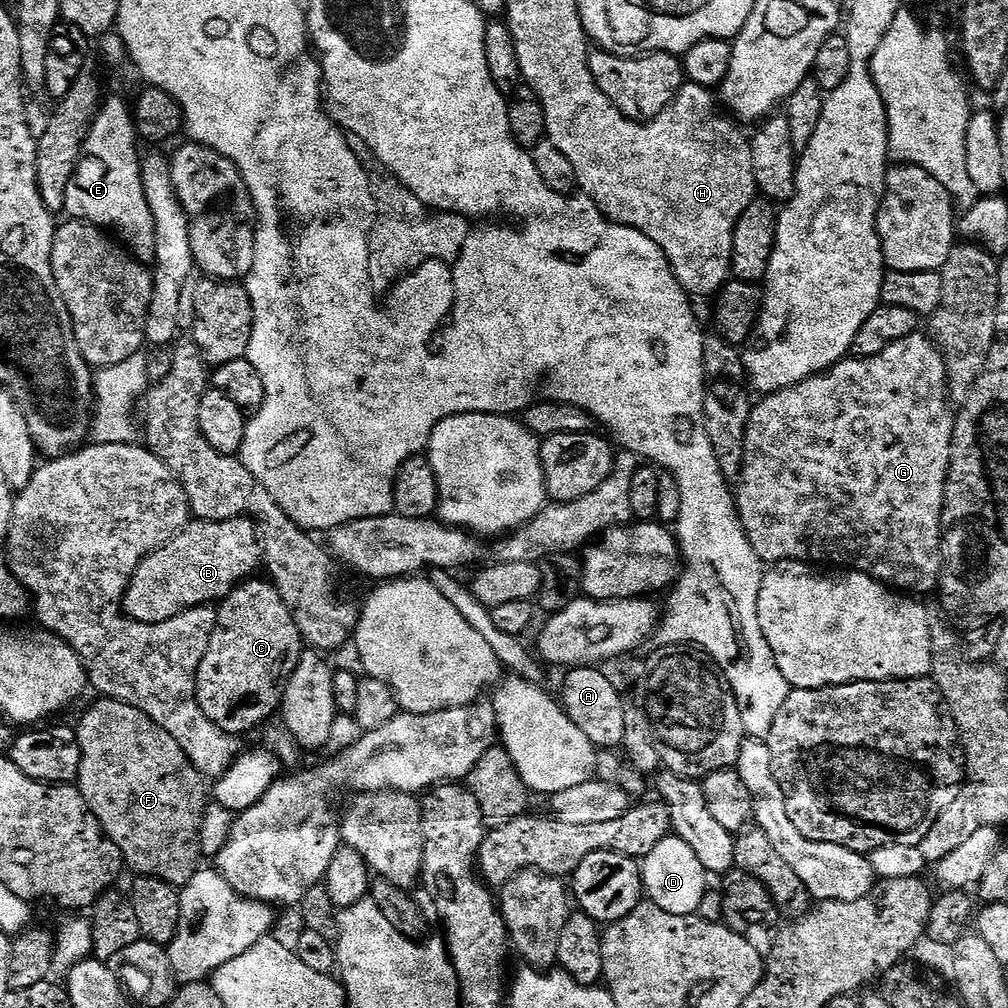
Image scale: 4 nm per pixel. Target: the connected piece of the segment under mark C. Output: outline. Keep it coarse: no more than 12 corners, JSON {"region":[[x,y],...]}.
{"region":[[267,579],[216,608],[202,714],[243,737],[280,711],[305,652]]}

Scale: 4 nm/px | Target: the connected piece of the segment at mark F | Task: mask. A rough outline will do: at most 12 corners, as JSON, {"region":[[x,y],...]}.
{"region":[[126,702],[75,725],[82,798],[141,876],[201,871],[206,777]]}

